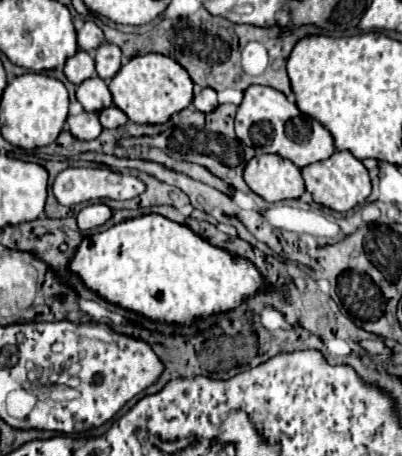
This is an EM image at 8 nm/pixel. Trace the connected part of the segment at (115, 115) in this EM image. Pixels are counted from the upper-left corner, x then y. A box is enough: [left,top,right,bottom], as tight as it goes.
[98,106,128,128]

